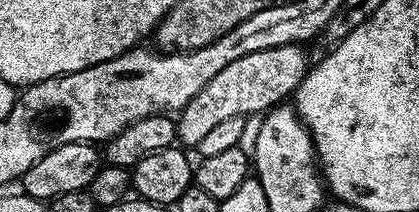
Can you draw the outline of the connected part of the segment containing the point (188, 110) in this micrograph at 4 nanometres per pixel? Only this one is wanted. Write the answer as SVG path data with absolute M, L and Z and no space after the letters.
M292 43L275 49L259 49L259 53L247 53L247 57L239 57L239 61L231 61L227 69L215 73L195 97L179 113L177 138L180 146L195 149L199 141L215 125L227 121L227 117L249 116L264 113L270 107L284 104L285 99L294 94L299 84L305 80L311 66L311 58L304 46Z

